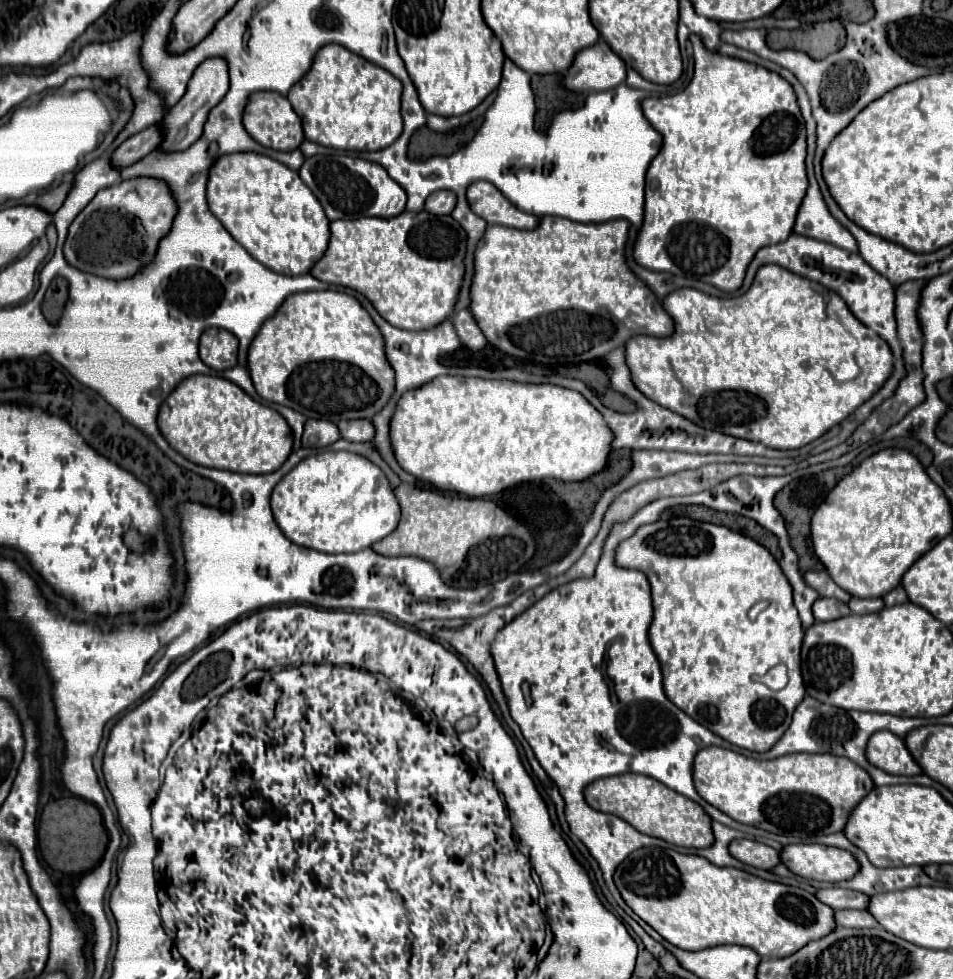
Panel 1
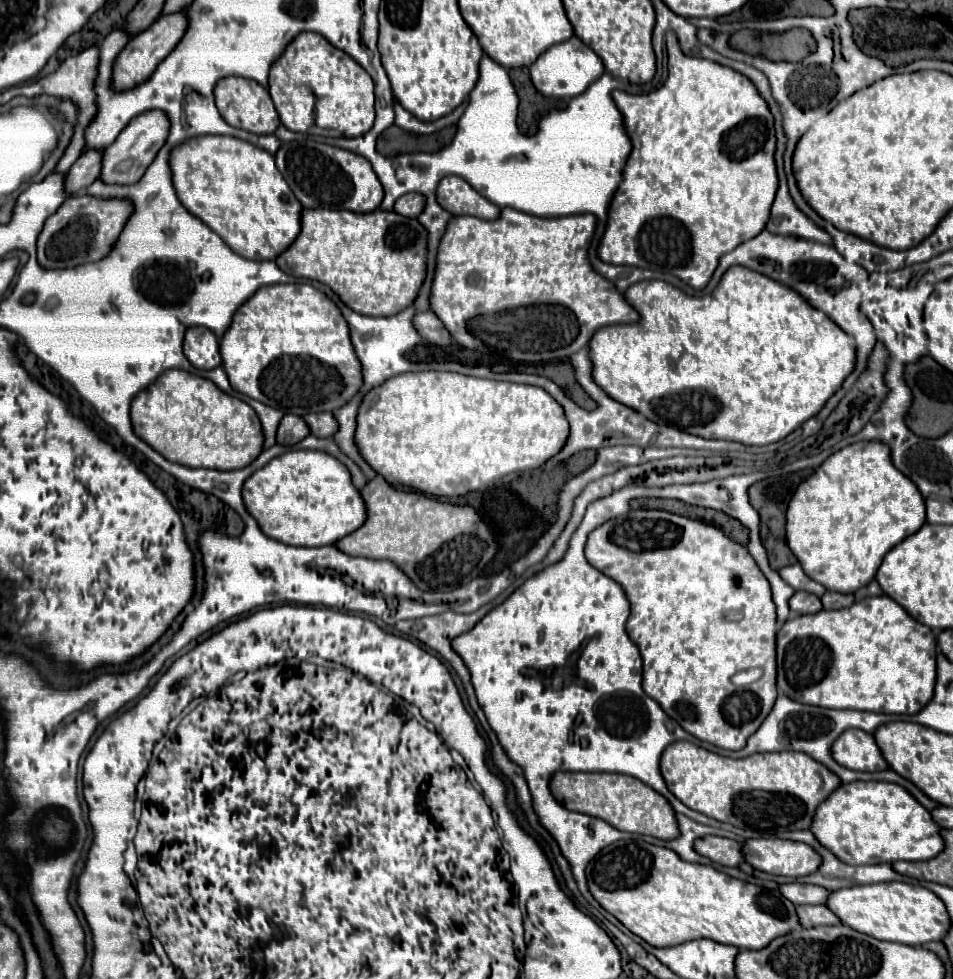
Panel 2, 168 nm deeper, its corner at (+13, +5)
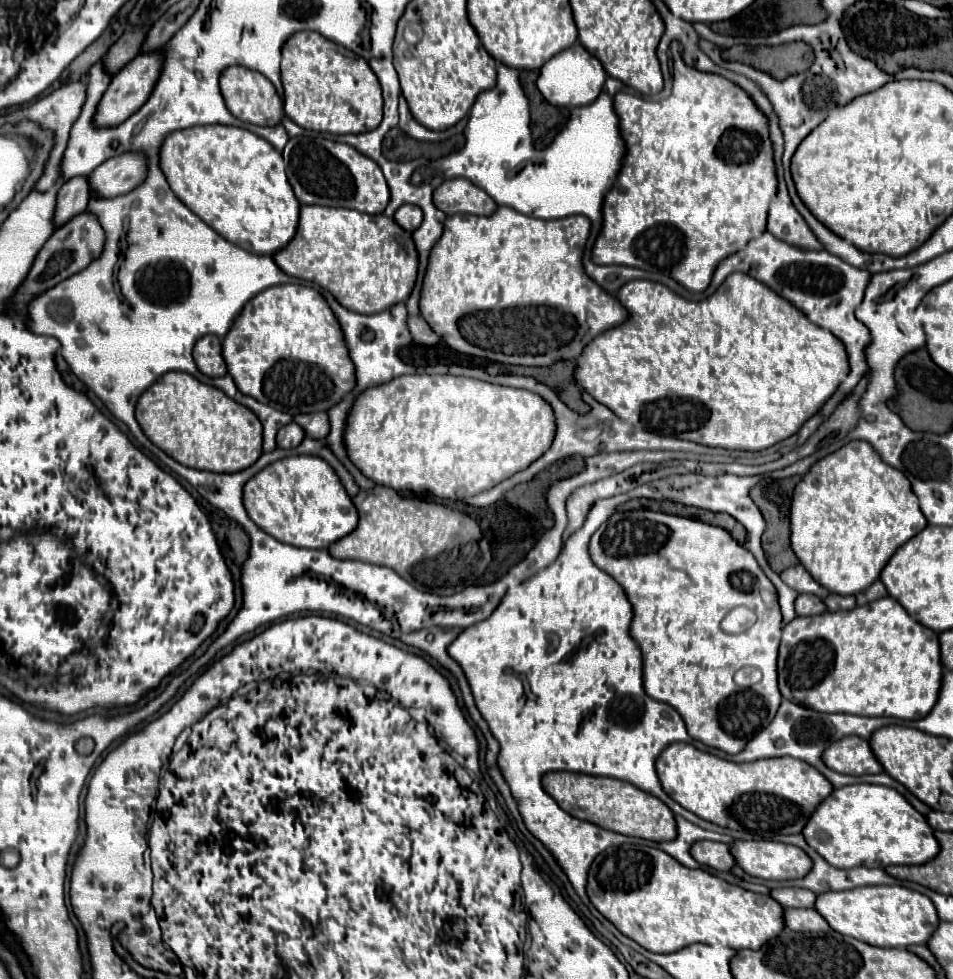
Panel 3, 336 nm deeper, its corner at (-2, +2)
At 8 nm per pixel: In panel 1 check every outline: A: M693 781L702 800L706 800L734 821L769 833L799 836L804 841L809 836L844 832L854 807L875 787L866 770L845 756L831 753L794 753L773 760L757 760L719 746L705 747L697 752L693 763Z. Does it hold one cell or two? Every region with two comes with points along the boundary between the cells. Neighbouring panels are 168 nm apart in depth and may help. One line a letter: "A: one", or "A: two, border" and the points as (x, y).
A: one

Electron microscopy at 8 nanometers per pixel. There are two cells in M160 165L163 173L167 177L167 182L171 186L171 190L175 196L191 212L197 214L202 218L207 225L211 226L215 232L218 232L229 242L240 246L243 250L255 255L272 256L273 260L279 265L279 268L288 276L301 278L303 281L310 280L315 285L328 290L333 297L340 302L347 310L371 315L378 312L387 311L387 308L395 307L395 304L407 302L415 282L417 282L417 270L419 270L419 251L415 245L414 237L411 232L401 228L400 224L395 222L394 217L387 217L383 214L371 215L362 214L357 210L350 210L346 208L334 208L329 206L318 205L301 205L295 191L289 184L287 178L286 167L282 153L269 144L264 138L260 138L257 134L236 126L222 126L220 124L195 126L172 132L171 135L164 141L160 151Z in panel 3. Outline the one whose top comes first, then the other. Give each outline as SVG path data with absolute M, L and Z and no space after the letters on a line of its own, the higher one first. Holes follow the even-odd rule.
M195 126L172 132L160 151L160 165L175 196L229 242L255 255L274 256L295 239L301 204L289 184L282 153L257 134L236 126Z
M301 205L299 226L292 243L274 254L273 260L288 276L310 280L328 290L347 310L371 315L407 302L419 270L419 251L411 232L401 228L394 217L362 214L357 210L318 205Z

